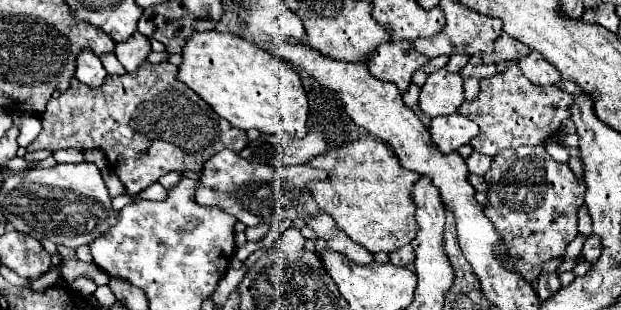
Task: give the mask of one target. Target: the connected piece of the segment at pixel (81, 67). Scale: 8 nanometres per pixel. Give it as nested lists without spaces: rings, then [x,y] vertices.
[[[84,50],[78,56],[78,60],[76,60],[76,78],[80,82],[84,82],[86,86],[96,88],[96,86],[102,86],[102,82],[104,82],[106,76],[108,74],[106,74],[100,58],[94,56],[90,50]]]

